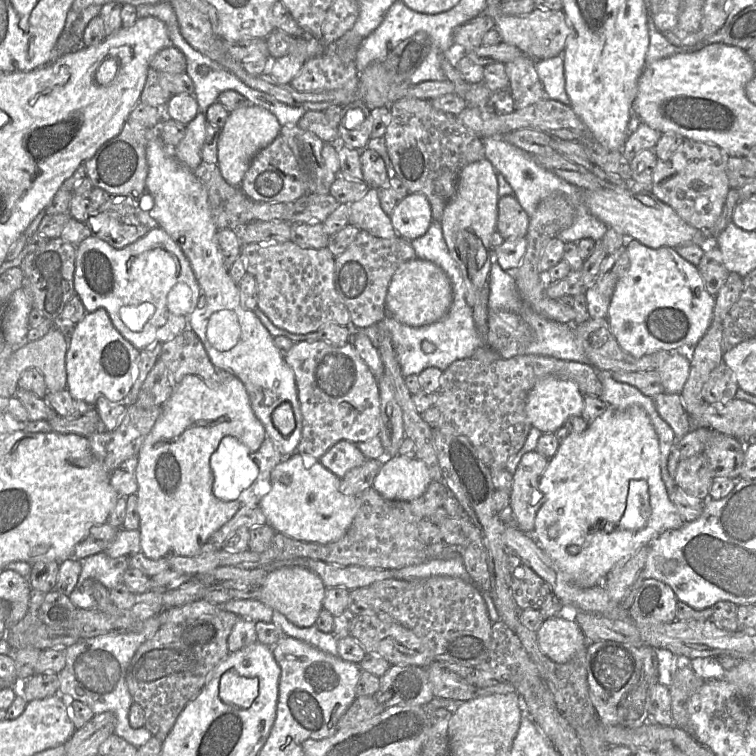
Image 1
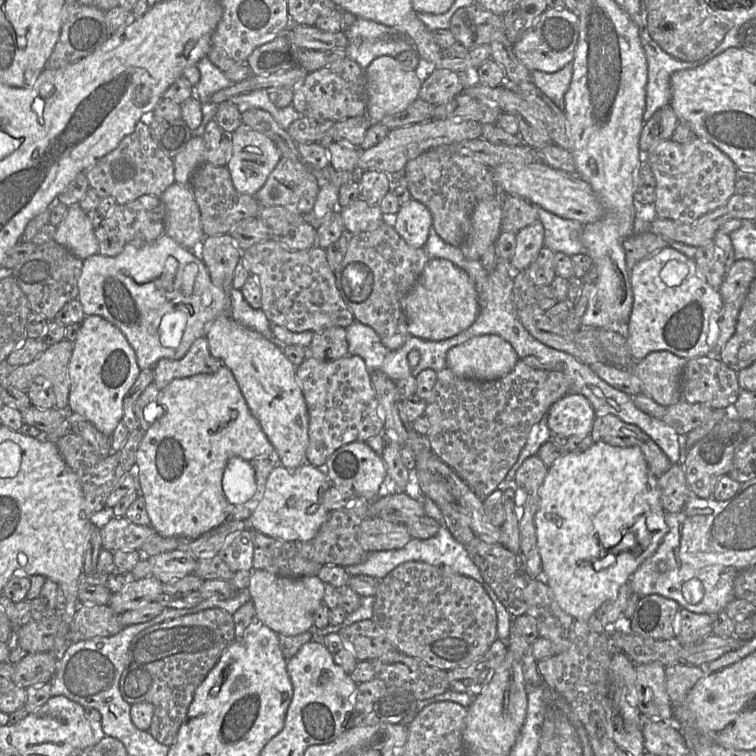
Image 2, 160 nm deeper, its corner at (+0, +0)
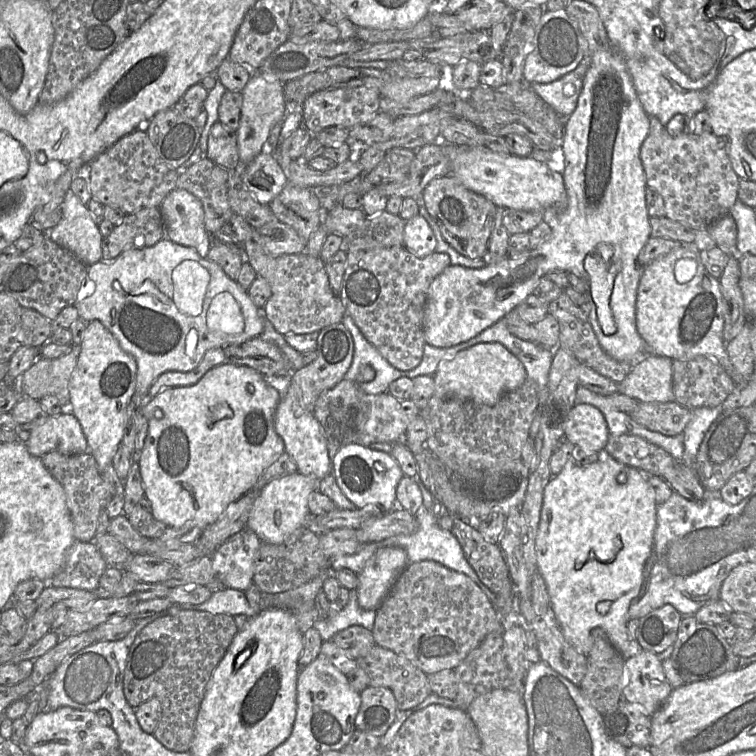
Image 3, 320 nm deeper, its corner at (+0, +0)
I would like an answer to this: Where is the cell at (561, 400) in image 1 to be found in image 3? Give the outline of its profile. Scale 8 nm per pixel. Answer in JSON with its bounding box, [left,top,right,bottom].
[564,404,610,453]

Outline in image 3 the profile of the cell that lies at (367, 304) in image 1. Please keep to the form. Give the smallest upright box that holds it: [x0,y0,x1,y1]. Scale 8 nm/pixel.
[338,246,450,371]

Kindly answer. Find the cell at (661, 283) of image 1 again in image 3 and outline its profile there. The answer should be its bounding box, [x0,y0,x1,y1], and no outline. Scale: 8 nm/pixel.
[636,244,745,388]

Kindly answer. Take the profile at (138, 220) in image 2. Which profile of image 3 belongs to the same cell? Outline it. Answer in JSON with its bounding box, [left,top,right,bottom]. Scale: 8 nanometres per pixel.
[101,207,164,261]

